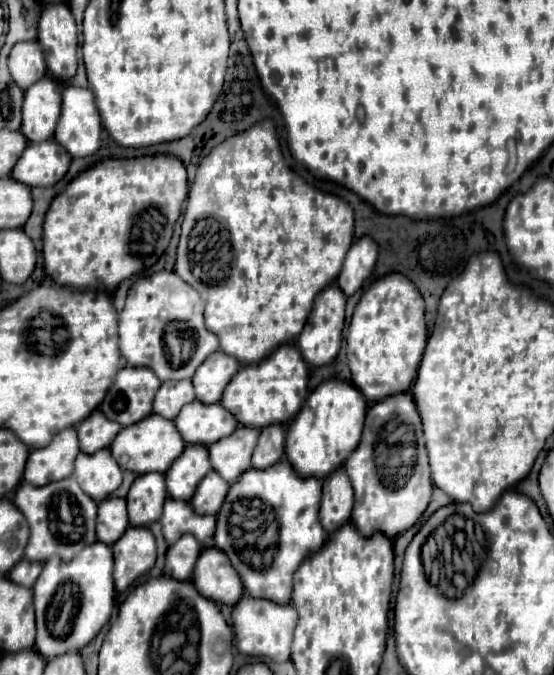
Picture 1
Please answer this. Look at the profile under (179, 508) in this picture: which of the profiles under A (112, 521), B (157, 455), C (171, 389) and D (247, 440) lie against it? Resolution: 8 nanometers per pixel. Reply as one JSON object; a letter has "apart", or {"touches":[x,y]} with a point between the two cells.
{"A":"apart","B":"apart","C":"apart","D":"apart"}

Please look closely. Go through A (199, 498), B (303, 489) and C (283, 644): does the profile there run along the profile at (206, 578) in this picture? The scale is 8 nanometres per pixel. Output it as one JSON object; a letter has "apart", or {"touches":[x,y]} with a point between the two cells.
{"A":"apart","B":{"touches":[231,565]},"C":{"touches":[239,599]}}

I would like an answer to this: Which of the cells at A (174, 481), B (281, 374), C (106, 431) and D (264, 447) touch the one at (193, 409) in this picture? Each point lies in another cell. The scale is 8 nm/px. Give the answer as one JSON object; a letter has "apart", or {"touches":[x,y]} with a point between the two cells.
{"A":{"touches":[198,444]},"B":{"touches":[229,412]},"C":"apart","D":"apart"}

